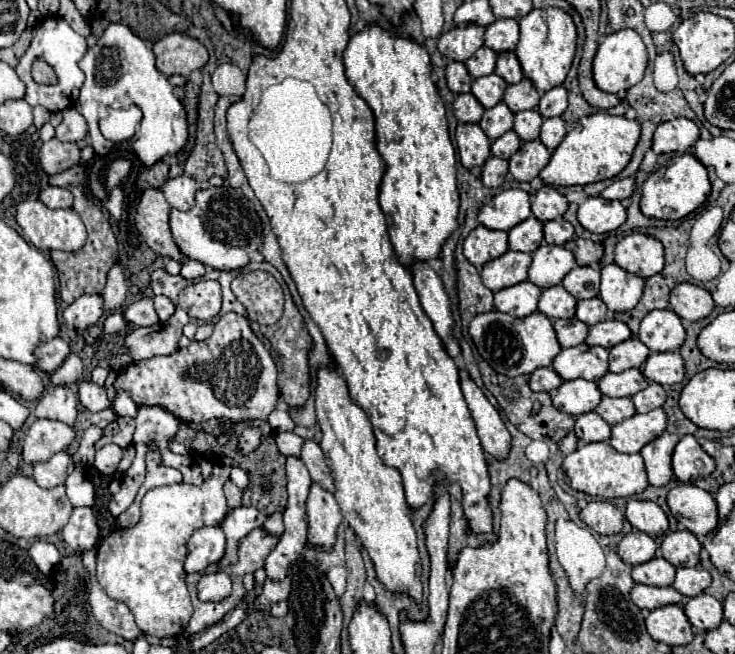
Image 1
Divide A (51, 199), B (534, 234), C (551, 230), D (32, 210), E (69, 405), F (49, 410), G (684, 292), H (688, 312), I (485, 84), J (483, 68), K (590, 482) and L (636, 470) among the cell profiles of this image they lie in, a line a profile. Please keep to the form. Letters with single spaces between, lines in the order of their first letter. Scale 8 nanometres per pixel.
A
B
C
D
E F
G H
I
J
K L

